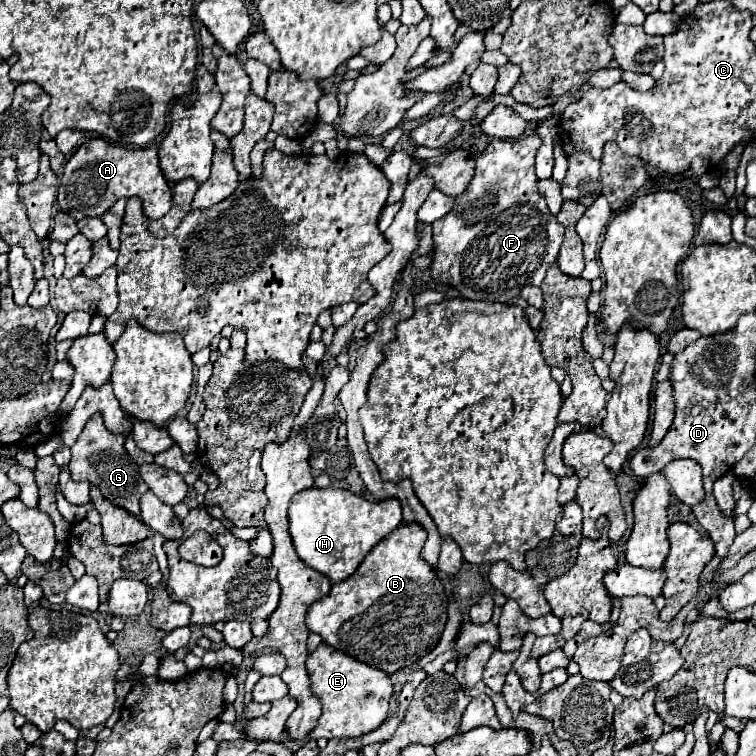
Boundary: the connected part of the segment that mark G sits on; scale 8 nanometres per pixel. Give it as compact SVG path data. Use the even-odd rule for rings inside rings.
M94 415L78 441L72 445L72 459L70 459L70 477L74 481L90 481L90 485L96 485L102 495L112 501L116 507L126 509L130 515L140 515L140 497L148 491L148 485L140 477L140 467L132 461L132 457L126 457L124 449L126 435L112 435L100 415Z

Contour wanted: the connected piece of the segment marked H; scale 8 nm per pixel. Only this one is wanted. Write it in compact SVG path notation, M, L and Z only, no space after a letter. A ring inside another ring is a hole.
M328 487L328 489L306 489L290 501L290 535L298 557L312 569L320 571L332 583L348 579L362 559L378 545L390 531L402 523L402 509L398 499L386 499L370 503L350 491Z

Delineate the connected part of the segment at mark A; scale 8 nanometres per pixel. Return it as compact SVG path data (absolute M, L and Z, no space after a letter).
M90 139L80 145L60 177L58 205L74 221L84 217L102 217L118 199L138 197L142 201L144 215L150 221L162 219L172 207L172 189L158 167L158 153L154 147L146 149L126 149L110 145L104 139Z

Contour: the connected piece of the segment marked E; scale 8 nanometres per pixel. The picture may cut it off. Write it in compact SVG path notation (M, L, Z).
M324 643L308 655L306 669L312 681L312 691L322 701L322 717L318 719L318 725L312 731L310 739L354 739L374 731L388 717L390 697L394 691L388 673L372 669L370 665L360 663Z

